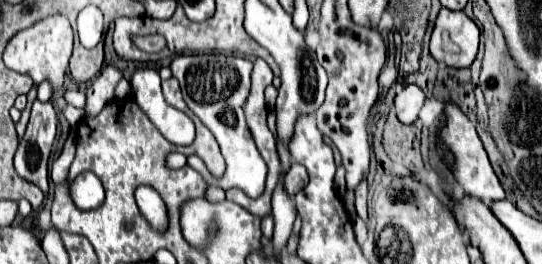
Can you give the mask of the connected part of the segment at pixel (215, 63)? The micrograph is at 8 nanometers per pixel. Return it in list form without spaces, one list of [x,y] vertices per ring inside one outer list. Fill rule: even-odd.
[[[189,54],[189,56],[175,56],[171,62],[173,76],[179,80],[183,90],[183,100],[189,110],[211,130],[215,136],[221,154],[225,158],[227,170],[223,178],[215,178],[201,158],[187,158],[187,164],[201,172],[201,176],[211,186],[221,186],[223,190],[241,188],[249,198],[261,196],[265,188],[267,166],[255,146],[251,130],[245,120],[245,100],[251,92],[251,70],[253,62],[247,58],[237,56],[223,56],[223,54]]]

